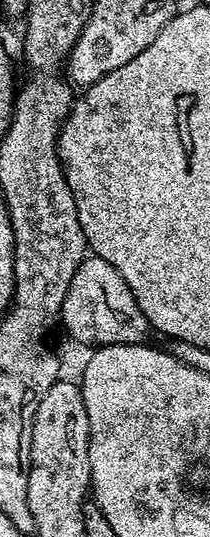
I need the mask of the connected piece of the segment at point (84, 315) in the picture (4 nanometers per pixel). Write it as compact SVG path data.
M94 254L83 259L73 282L69 282L69 294L65 294L61 313L61 328L62 324L69 335L75 336L77 343L91 344L95 348L146 344L153 336L151 324L145 314L141 314L141 306L137 306L129 286L125 286L125 278L121 278L109 262Z

